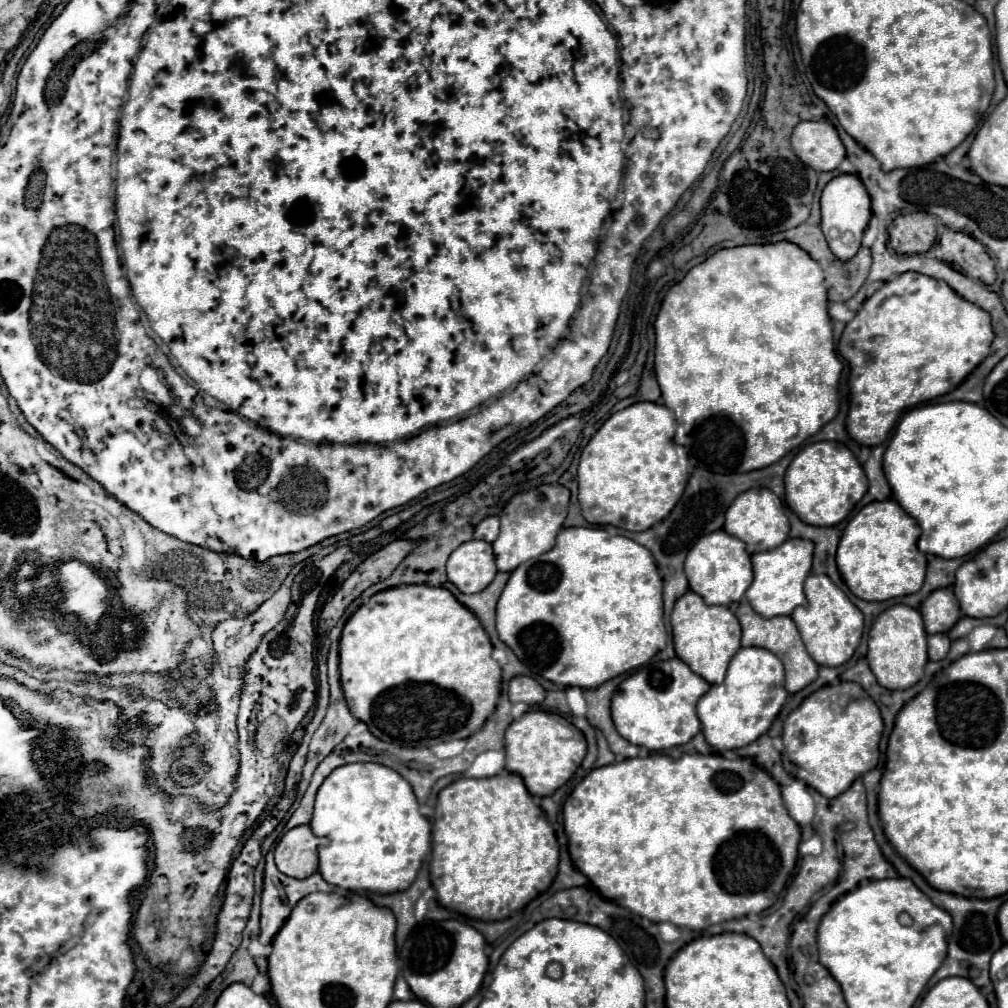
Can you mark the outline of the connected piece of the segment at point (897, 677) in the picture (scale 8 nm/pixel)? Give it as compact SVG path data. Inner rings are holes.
M896 604L884 610L870 628L866 660L880 686L888 690L906 690L914 686L924 676L924 666L928 662L926 630L920 612L906 604Z

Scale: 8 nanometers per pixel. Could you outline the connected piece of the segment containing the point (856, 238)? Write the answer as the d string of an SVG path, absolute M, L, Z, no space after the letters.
M840 174L840 176L836 176L822 190L820 208L822 208L822 222L820 222L820 226L822 226L822 232L826 236L826 242L828 242L830 250L832 250L832 254L838 260L842 260L842 262L850 260L860 250L862 234L864 234L864 230L866 230L866 226L870 222L870 216L872 216L870 196L868 196L864 184L854 174Z

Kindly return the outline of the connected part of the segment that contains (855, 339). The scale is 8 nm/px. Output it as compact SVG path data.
M904 272L886 282L862 304L838 342L838 352L851 369L846 428L852 440L862 446L882 444L904 408L954 390L988 356L992 340L990 314L958 296L944 280Z

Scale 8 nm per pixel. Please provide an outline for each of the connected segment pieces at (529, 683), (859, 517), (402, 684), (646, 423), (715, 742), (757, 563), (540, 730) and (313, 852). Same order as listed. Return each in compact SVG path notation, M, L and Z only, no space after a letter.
M516 676L510 680L508 688L510 702L526 702L526 704L540 704L546 696L546 690L530 676Z
M896 500L870 502L844 528L836 564L850 592L868 602L882 602L920 590L926 574L926 554L918 550L922 530Z
M400 584L396 588L378 592L352 614L352 618L346 622L342 636L340 636L340 674L342 674L340 684L342 684L348 708L354 714L354 718L364 722L376 738L398 744L398 746L410 746L410 748L430 748L440 742L450 742L456 738L472 736L476 730L480 730L484 726L488 716L494 712L496 702L500 698L502 683L500 664L492 658L492 644L490 644L490 638L484 632L480 620L468 608L464 608L452 596L452 592L448 592L446 588L434 588L434 586L426 586L426 584Z
M638 402L608 418L582 450L578 464L578 500L582 516L590 524L612 524L630 532L642 532L664 520L680 500L688 482L688 452L674 442L676 416L670 408L656 402Z
M740 648L730 660L724 682L712 686L698 702L702 734L720 752L742 748L768 732L786 698L784 664L764 648Z
M794 538L794 540L786 540L778 548L752 554L754 582L746 590L746 600L752 604L754 612L758 612L764 618L790 616L796 606L804 604L806 598L802 588L812 568L812 552L814 552L814 544L810 540Z
M528 712L506 728L506 770L522 776L532 796L552 796L574 776L584 756L584 734L554 712Z
M296 826L288 830L278 842L274 856L282 874L292 878L308 878L318 870L318 838L310 826Z

